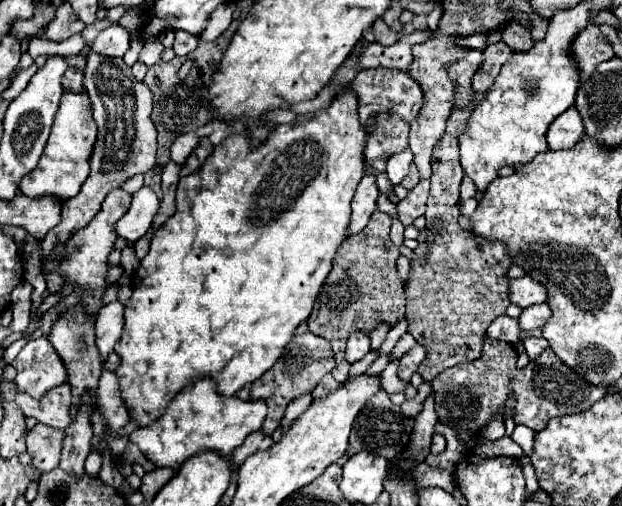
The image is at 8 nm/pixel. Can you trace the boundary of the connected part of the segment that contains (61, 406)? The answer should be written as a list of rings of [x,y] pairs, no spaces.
[[[65,382],[59,388],[45,394],[41,400],[35,400],[23,392],[17,392],[17,406],[25,416],[33,416],[37,422],[51,428],[67,428],[71,416],[71,386]]]

